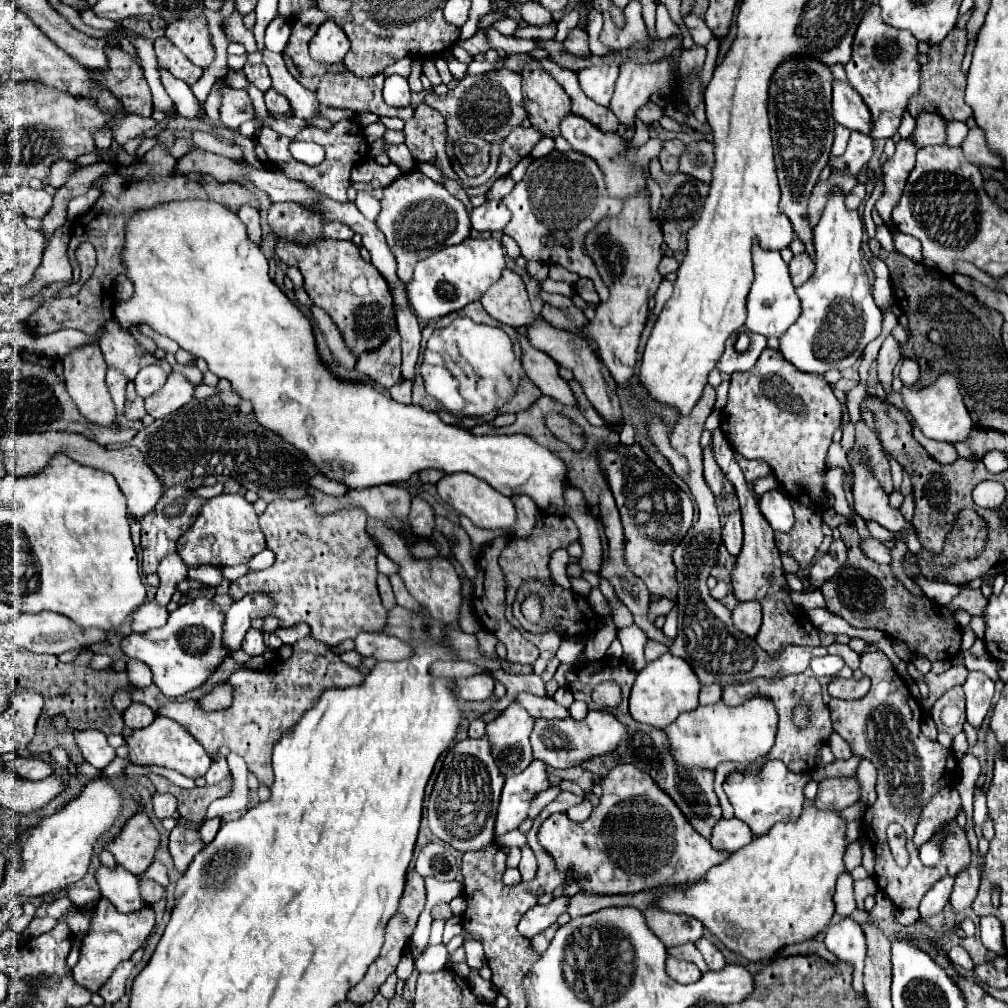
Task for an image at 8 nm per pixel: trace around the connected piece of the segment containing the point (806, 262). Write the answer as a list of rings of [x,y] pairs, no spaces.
[[[806,253],[796,255],[790,261],[790,277],[792,277],[794,287],[800,287],[802,283],[806,283],[812,277],[812,273],[814,273],[814,263]]]

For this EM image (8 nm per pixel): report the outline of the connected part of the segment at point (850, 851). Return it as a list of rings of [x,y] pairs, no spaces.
[[[854,841],[848,845],[846,855],[844,855],[844,863],[846,863],[846,871],[850,873],[854,867],[858,867],[862,861],[862,843]]]

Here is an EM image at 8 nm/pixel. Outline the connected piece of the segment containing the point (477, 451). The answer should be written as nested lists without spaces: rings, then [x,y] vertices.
[[[184,201],[134,213],[126,225],[122,261],[134,283],[134,297],[115,306],[118,321],[126,329],[132,323],[148,323],[194,357],[202,357],[216,377],[228,379],[232,389],[252,403],[262,427],[302,451],[324,477],[336,479],[348,489],[368,489],[408,481],[424,469],[466,471],[488,481],[502,495],[530,495],[542,511],[564,513],[564,489],[570,485],[566,465],[526,435],[472,435],[462,427],[444,423],[434,411],[390,399],[370,383],[336,377],[320,359],[310,319],[268,277],[268,261],[260,247],[248,241],[244,223],[226,207],[212,201]]]

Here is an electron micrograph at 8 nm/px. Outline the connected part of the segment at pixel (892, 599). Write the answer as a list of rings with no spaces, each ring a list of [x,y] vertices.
[[[840,525],[838,529],[842,535],[842,541],[848,547],[848,561],[832,579],[828,579],[820,587],[826,597],[828,611],[846,619],[852,627],[878,629],[890,635],[892,639],[900,639],[908,645],[908,649],[914,655],[924,655],[930,661],[938,661],[938,659],[950,661],[952,657],[956,657],[962,649],[960,647],[962,631],[954,619],[954,611],[960,609],[970,615],[982,615],[986,607],[986,597],[982,595],[982,591],[960,585],[960,593],[948,605],[942,605],[942,613],[940,613],[938,607],[926,595],[912,595],[896,579],[890,565],[880,565],[862,551],[856,527]]]

